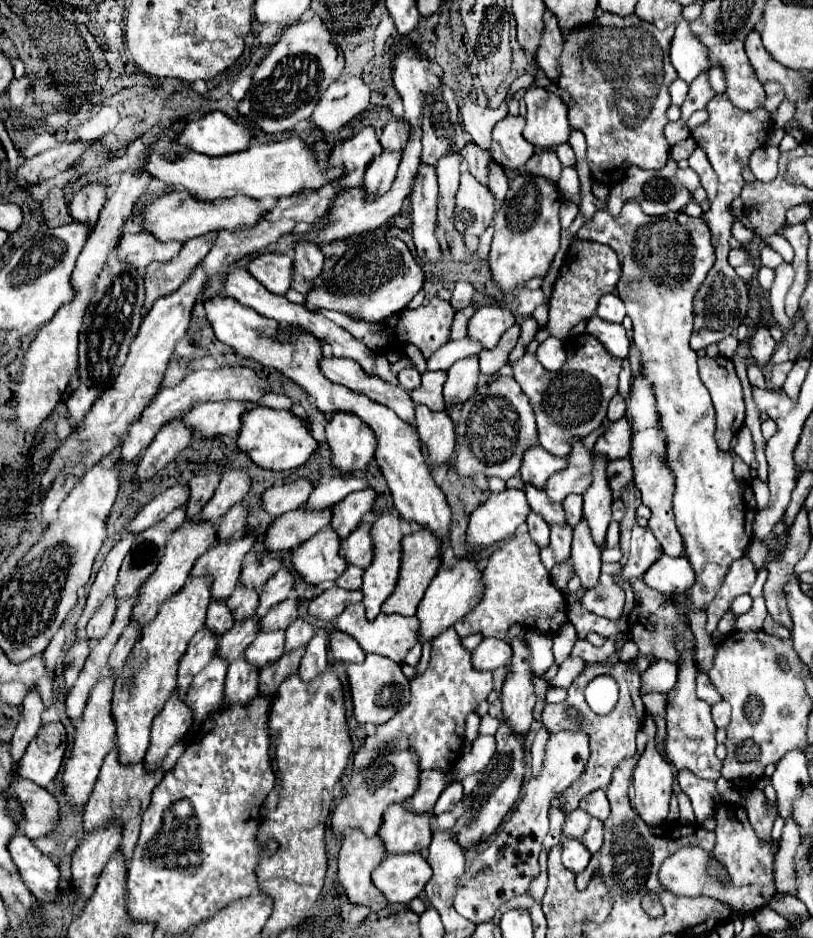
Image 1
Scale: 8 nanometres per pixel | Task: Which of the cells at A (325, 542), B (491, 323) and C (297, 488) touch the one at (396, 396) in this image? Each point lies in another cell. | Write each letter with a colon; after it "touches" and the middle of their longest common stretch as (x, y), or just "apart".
A: apart
B: apart
C: apart

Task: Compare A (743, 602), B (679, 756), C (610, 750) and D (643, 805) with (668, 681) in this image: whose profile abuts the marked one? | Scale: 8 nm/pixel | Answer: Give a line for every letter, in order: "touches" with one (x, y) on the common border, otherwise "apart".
A: apart
B: touches (677, 678)
C: touches (640, 683)
D: apart

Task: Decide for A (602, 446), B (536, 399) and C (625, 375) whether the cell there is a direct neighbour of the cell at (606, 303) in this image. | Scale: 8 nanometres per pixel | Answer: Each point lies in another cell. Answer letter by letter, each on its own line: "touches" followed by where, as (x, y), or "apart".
A: apart
B: apart
C: apart

